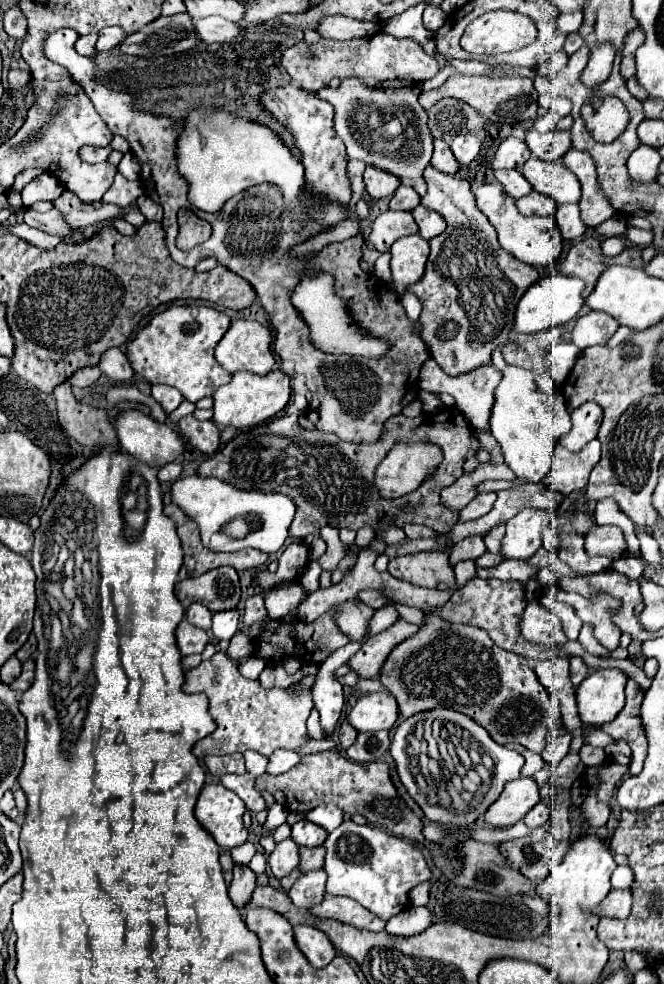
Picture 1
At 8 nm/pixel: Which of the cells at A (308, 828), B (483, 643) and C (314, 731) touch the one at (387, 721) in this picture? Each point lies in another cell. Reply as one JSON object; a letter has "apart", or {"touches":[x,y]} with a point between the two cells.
{"A":"apart","B":{"touches":[394,698]},"C":"apart"}

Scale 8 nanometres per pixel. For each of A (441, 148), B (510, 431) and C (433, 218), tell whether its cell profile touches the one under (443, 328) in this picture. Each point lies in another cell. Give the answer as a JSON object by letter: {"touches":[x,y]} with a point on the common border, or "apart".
{"A":{"touches":[442,171]},"B":{"touches":[492,352]},"C":{"touches":[440,214]}}

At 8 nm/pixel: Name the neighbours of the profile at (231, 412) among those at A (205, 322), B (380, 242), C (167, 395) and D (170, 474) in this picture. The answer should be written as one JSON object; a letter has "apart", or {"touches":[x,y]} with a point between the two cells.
{"A":{"touches":[221,386]},"B":"apart","C":"apart","D":"apart"}

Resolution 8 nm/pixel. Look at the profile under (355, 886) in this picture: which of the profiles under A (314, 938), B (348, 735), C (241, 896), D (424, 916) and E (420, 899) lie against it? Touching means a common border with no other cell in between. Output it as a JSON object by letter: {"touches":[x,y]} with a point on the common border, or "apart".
{"A":"apart","B":"apart","C":"apart","D":{"touches":[398,913]},"E":{"touches":[413,887]}}

